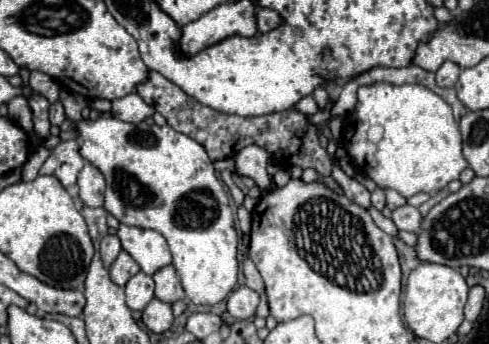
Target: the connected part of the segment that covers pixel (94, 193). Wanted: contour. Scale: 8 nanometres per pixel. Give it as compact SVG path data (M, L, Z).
M89 161L79 173L79 199L89 207L101 207L103 205L103 191L105 191L105 179L101 171L91 165Z

